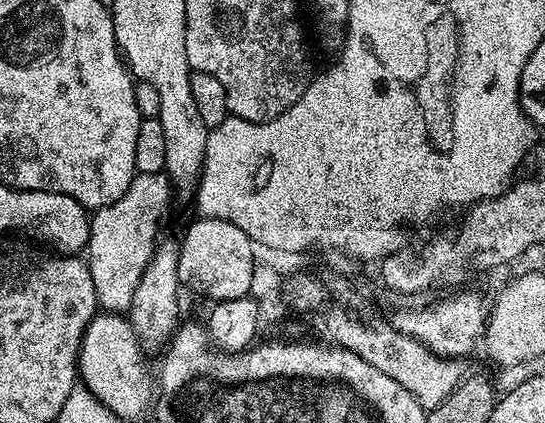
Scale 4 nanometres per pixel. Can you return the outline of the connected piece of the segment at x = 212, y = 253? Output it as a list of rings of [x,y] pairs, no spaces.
[[[199,217],[180,238],[178,281],[214,302],[247,297],[254,288],[254,243],[228,220]]]

